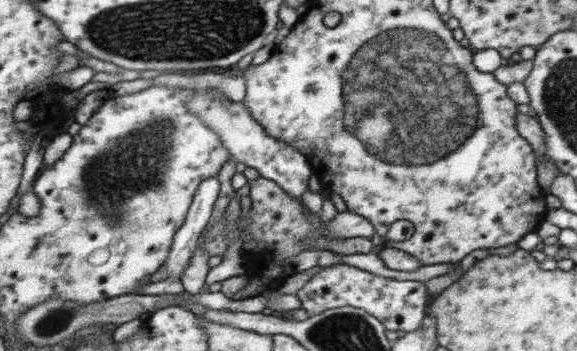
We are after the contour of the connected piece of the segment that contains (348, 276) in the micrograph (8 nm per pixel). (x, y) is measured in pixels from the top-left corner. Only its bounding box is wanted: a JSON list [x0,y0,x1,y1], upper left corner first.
[296,262,431,333]

